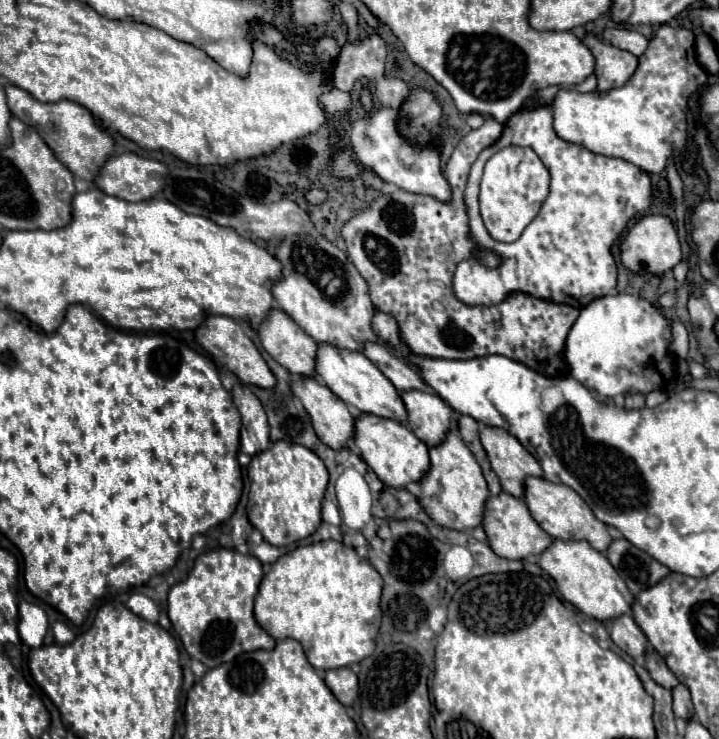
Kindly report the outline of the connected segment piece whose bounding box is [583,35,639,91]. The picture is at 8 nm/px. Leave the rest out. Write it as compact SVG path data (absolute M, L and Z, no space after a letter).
M587 35L583 41L589 51L593 53L597 67L595 67L595 75L597 75L597 89L599 91L609 91L615 87L621 87L623 83L627 83L631 79L631 75L635 73L639 59L635 55L631 55L629 51L621 51L621 49L611 49L609 43L603 43L601 39Z

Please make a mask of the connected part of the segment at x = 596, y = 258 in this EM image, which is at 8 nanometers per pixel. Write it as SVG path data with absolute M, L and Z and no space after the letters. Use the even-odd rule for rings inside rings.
M549 107L519 109L505 123L505 129L503 129L499 141L495 145L487 147L485 151L481 151L477 161L471 165L469 179L465 185L465 205L467 205L469 233L471 233L473 243L479 245L481 249L495 253L500 257L501 264L496 269L490 269L481 265L477 256L474 255L457 265L453 289L455 289L455 295L463 303L467 303L467 305L497 305L509 293L521 291L521 293L529 293L529 295L545 299L545 301L567 303L571 307L583 309L587 303L591 303L591 299L597 299L597 297L603 297L603 295L609 295L615 291L617 267L615 267L615 259L609 253L609 249L611 249L613 241L621 235L621 231L625 229L627 221L631 217L635 217L637 213L643 213L649 209L649 205L651 205L651 181L649 181L649 175L645 171L641 171L639 167L635 167L633 163L629 163L625 159L595 155L581 145L559 139L553 131L553 115L551 115ZM509 145L531 147L539 155L539 159L543 161L547 171L551 173L551 187L549 187L547 199L541 205L541 211L527 225L523 235L515 243L499 243L499 241L491 239L491 235L487 235L487 229L483 227L483 219L479 215L479 179L483 175L483 167L485 167L487 159Z

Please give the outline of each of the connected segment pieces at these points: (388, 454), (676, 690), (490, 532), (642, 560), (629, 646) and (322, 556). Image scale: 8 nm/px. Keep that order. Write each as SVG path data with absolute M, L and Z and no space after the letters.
M359 413L355 417L353 441L359 449L359 457L377 473L377 477L389 487L405 487L407 483L417 483L429 467L429 449L419 441L403 423L395 419L377 417L371 413Z
M679 683L679 685L675 685L671 691L673 691L673 711L675 711L675 715L677 715L681 721L691 719L691 717L695 715L695 711L693 711L693 703L691 703L691 693L689 693L689 689L687 689L683 683Z
M499 493L487 499L481 525L487 533L487 541L491 549L505 559L527 559L527 557L533 559L551 545L551 537L531 519L523 499L507 495L507 493Z
M615 539L607 549L607 559L633 595L637 595L645 587L653 587L669 573L665 565L661 565L635 545L627 543L627 539Z
M619 615L609 621L609 635L613 643L629 653L631 657L641 657L647 651L647 639L631 615Z
M319 541L297 547L273 563L255 597L255 619L275 641L287 637L299 641L315 669L349 667L375 651L381 589L381 575L353 547Z

